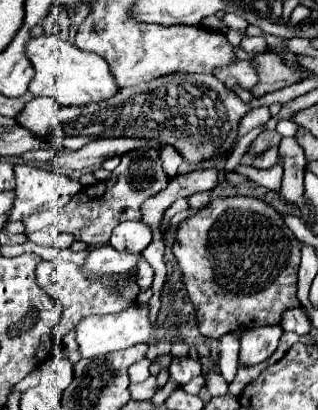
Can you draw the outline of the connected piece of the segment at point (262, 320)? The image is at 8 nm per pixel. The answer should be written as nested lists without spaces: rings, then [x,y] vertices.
[[[217,198],[211,206],[181,222],[173,252],[195,306],[199,332],[205,338],[221,338],[237,328],[281,326],[283,312],[301,306],[297,300],[301,242],[283,218],[261,200]]]

